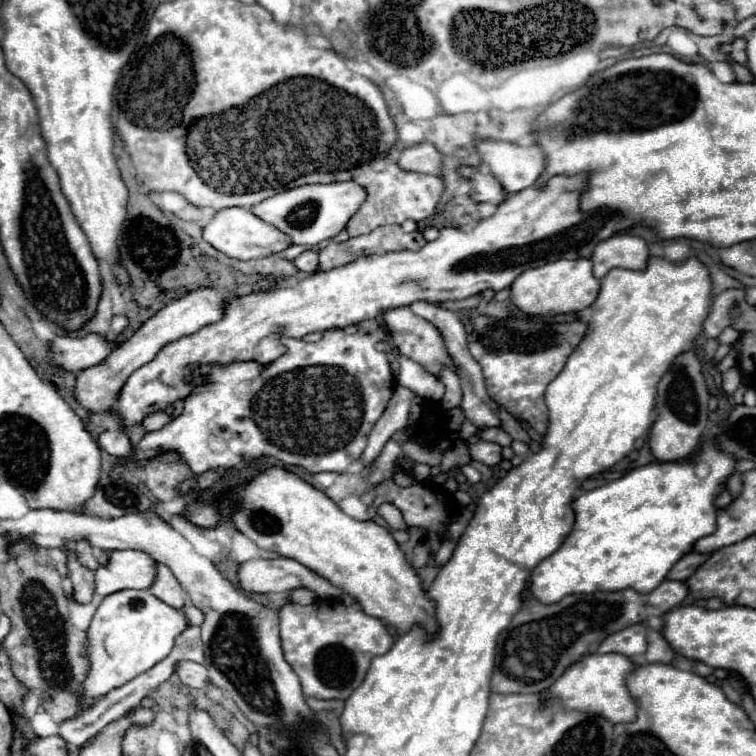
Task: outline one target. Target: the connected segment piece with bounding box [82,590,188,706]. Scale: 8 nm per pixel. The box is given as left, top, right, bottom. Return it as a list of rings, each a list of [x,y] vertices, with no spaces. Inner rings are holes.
[[[120,590],[106,596],[88,628],[90,670],[84,682],[82,702],[88,706],[112,688],[118,688],[134,676],[150,670],[172,652],[174,640],[186,628],[188,620],[184,610],[168,606],[148,590]]]

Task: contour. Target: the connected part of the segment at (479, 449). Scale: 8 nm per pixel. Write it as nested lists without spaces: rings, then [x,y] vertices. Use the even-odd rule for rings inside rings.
[[[478,440],[476,444],[468,444],[468,448],[470,448],[470,456],[478,462],[484,462],[486,466],[496,466],[502,460],[502,456],[500,456],[502,448],[498,444]]]

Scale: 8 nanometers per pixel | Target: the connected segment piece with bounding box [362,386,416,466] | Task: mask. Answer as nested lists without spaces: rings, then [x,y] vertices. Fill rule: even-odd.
[[[396,386],[394,390],[394,396],[390,398],[388,402],[388,408],[386,412],[382,414],[382,418],[376,422],[374,430],[370,432],[368,438],[372,438],[372,444],[368,440],[368,446],[366,450],[362,452],[362,460],[364,460],[364,466],[370,466],[382,452],[384,444],[392,438],[394,432],[398,430],[404,430],[406,424],[408,424],[408,416],[410,416],[410,406],[412,406],[412,398],[416,394],[404,386]]]

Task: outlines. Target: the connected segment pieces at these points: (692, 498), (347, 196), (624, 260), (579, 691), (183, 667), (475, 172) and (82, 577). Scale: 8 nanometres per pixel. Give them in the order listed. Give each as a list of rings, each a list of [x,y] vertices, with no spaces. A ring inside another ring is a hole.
[[[702,441],[700,450],[692,459],[650,463],[610,484],[581,491],[572,500],[572,532],[552,556],[542,560],[532,570],[530,594],[542,604],[554,604],[570,594],[618,592],[626,588],[632,588],[640,594],[652,592],[666,578],[668,570],[690,552],[698,538],[704,538],[716,530],[714,498],[724,488],[726,478],[734,472],[734,458],[730,458],[730,454],[718,454],[712,441]]]
[[[334,182],[334,184],[308,184],[298,186],[292,190],[284,190],[280,194],[274,194],[258,204],[254,204],[250,210],[260,220],[272,224],[294,244],[304,246],[316,246],[322,240],[334,238],[338,232],[346,228],[346,222],[350,216],[358,210],[358,206],[364,202],[366,192],[356,182]]]
[[[616,234],[596,244],[592,252],[594,276],[602,278],[612,268],[642,270],[648,262],[648,246],[640,236]]]
[[[590,654],[586,660],[576,662],[550,686],[550,694],[560,698],[564,706],[570,706],[572,710],[586,710],[588,714],[598,714],[602,718],[610,718],[610,722],[634,722],[636,720],[636,702],[632,702],[630,690],[626,686],[626,678],[636,670],[638,666],[626,658],[624,654]]]
[[[192,660],[178,662],[176,664],[176,674],[190,688],[204,688],[208,684],[208,670],[206,670],[206,666],[198,664],[198,662],[192,662]]]
[[[460,166],[458,172],[472,182],[470,196],[476,202],[490,202],[490,204],[504,202],[506,192],[492,174],[482,174],[480,168],[470,168],[470,166]]]
[[[74,548],[68,550],[68,572],[74,586],[74,600],[80,604],[90,604],[94,598],[94,572],[80,564]]]

